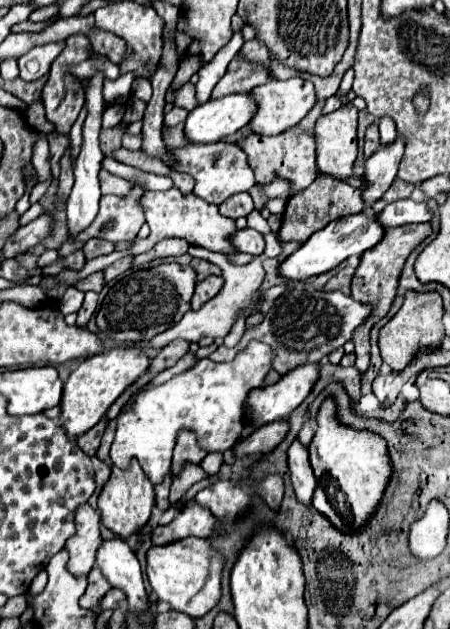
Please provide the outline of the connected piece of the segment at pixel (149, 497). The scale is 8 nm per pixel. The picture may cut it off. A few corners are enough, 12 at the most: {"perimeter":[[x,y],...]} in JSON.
{"perimeter":[[137,461],[111,467],[101,521],[121,539],[151,517],[155,493]]}

